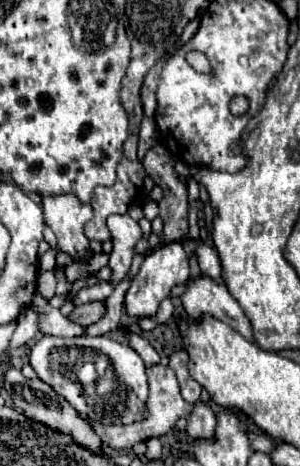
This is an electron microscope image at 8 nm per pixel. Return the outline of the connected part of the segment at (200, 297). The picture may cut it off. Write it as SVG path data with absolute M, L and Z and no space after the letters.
M207 275L191 279L187 291L181 295L181 301L193 321L199 321L203 315L211 315L239 331L247 341L255 341L253 327L239 303L231 297L225 285L215 283Z

